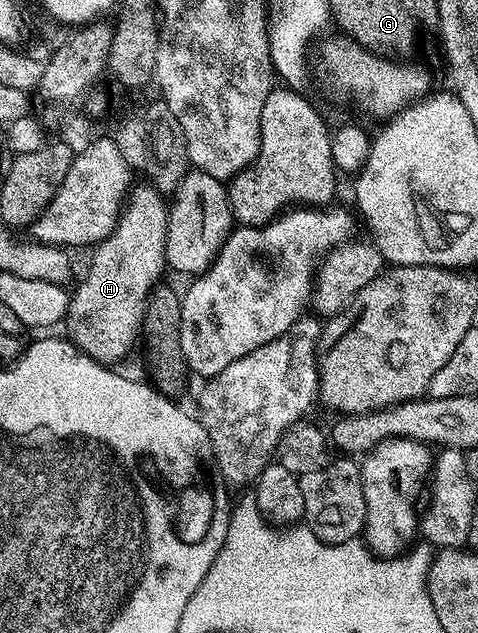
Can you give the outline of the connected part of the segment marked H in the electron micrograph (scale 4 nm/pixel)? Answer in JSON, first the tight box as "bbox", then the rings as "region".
{"bbox":[64,180,169,364],"region":[[[142,180],[129,190],[112,232],[96,243],[93,259],[85,270],[85,279],[73,290],[64,325],[69,325],[68,337],[87,356],[102,364],[117,364],[129,354],[129,349],[142,333],[145,305],[149,293],[158,285],[161,273],[166,273],[165,241],[169,208],[166,195],[148,181]]]}

